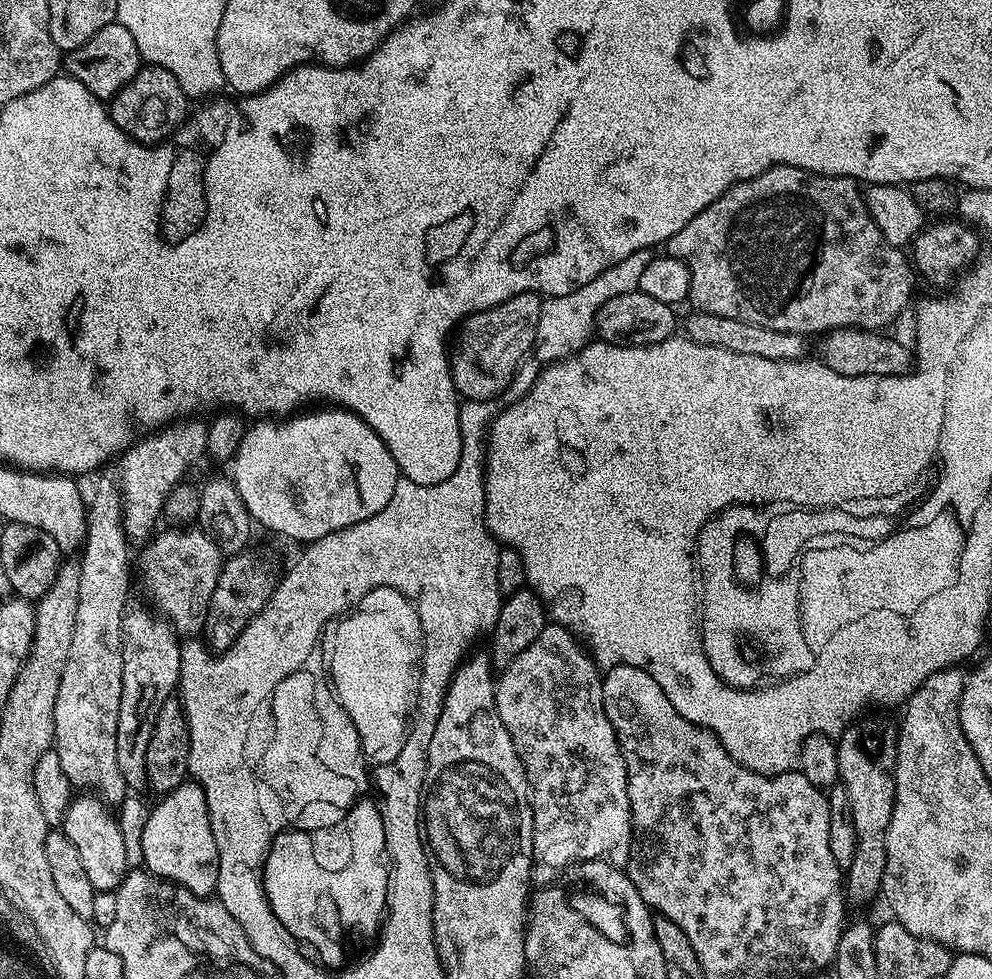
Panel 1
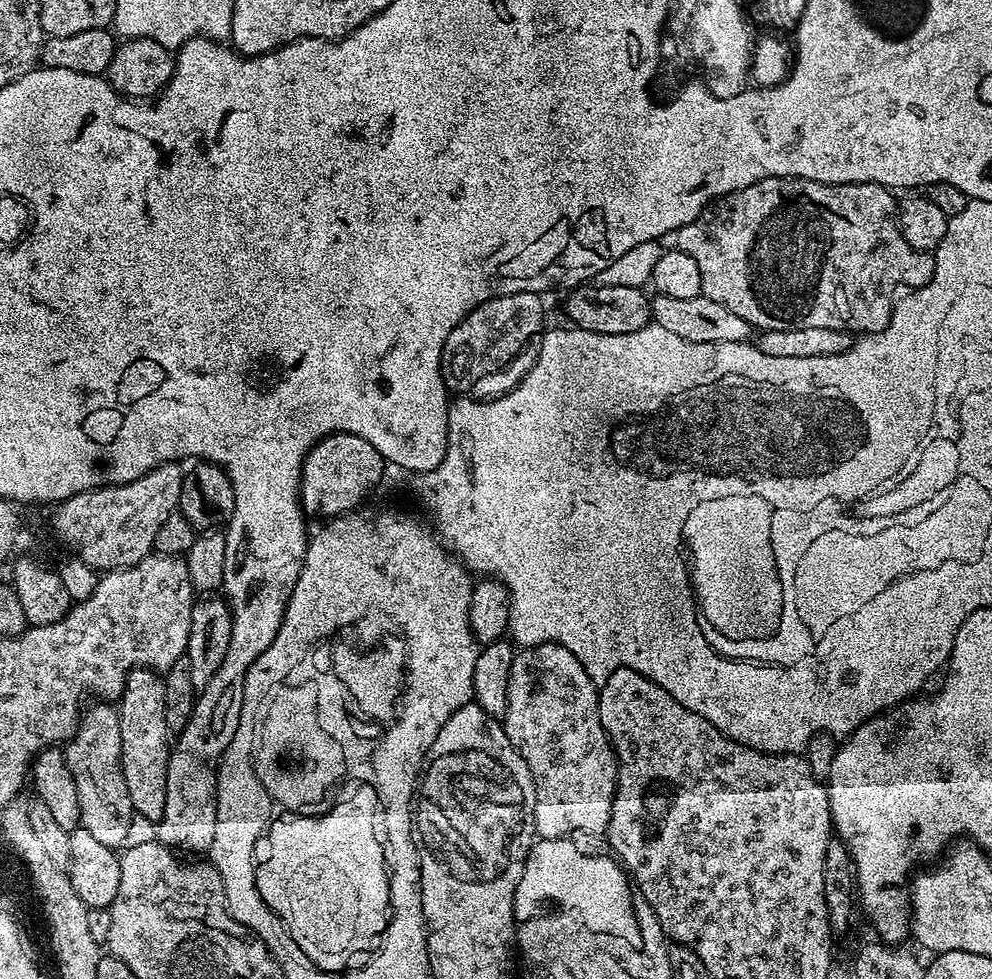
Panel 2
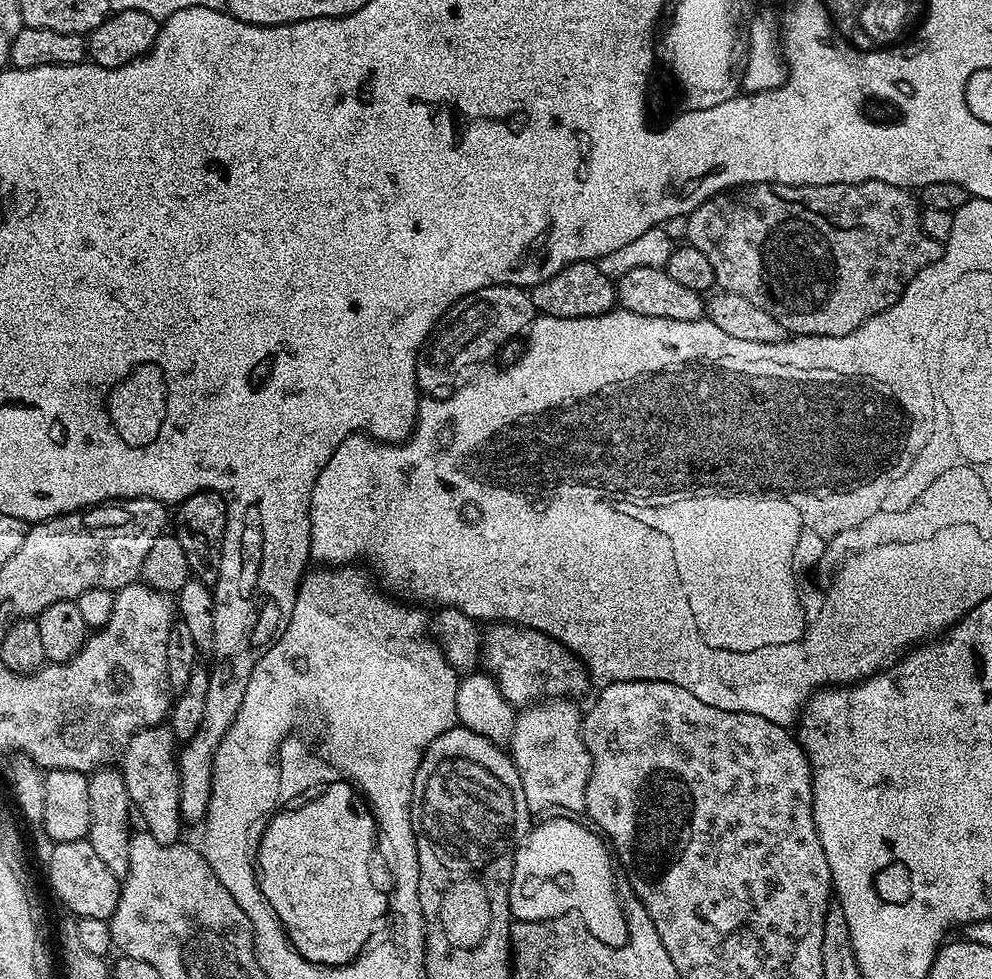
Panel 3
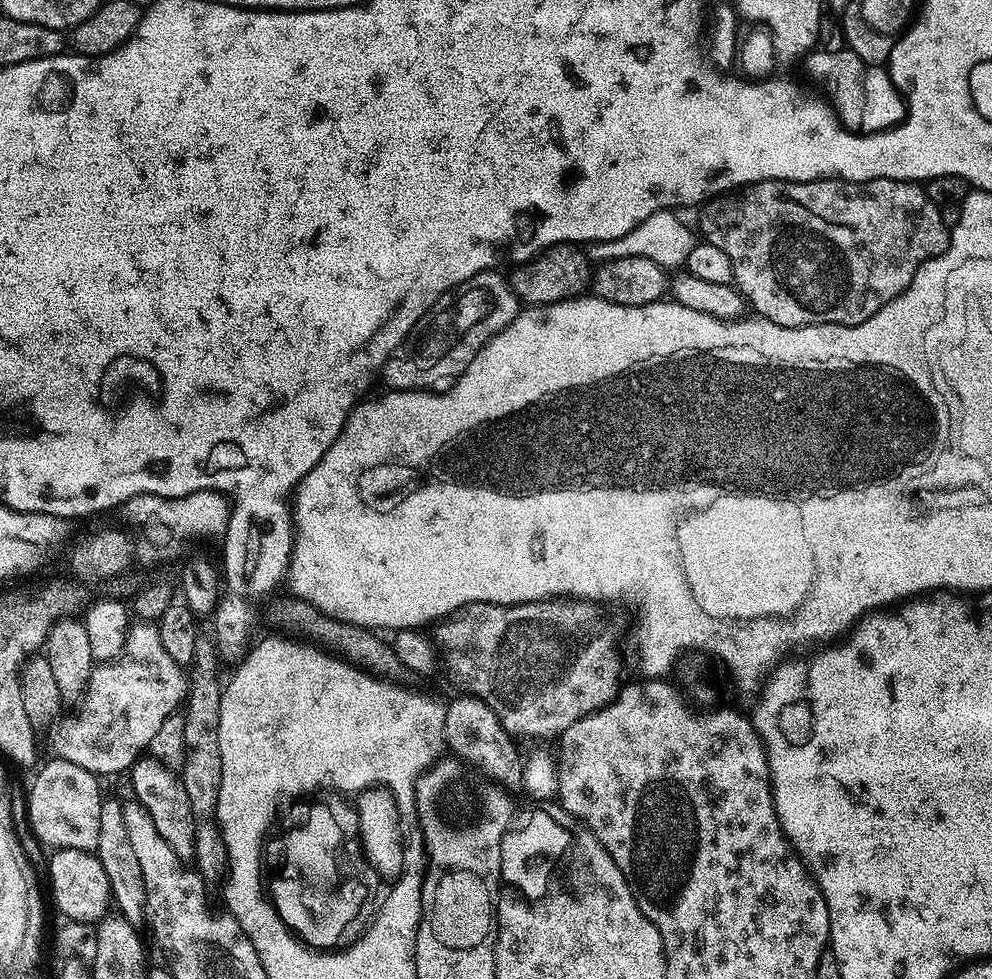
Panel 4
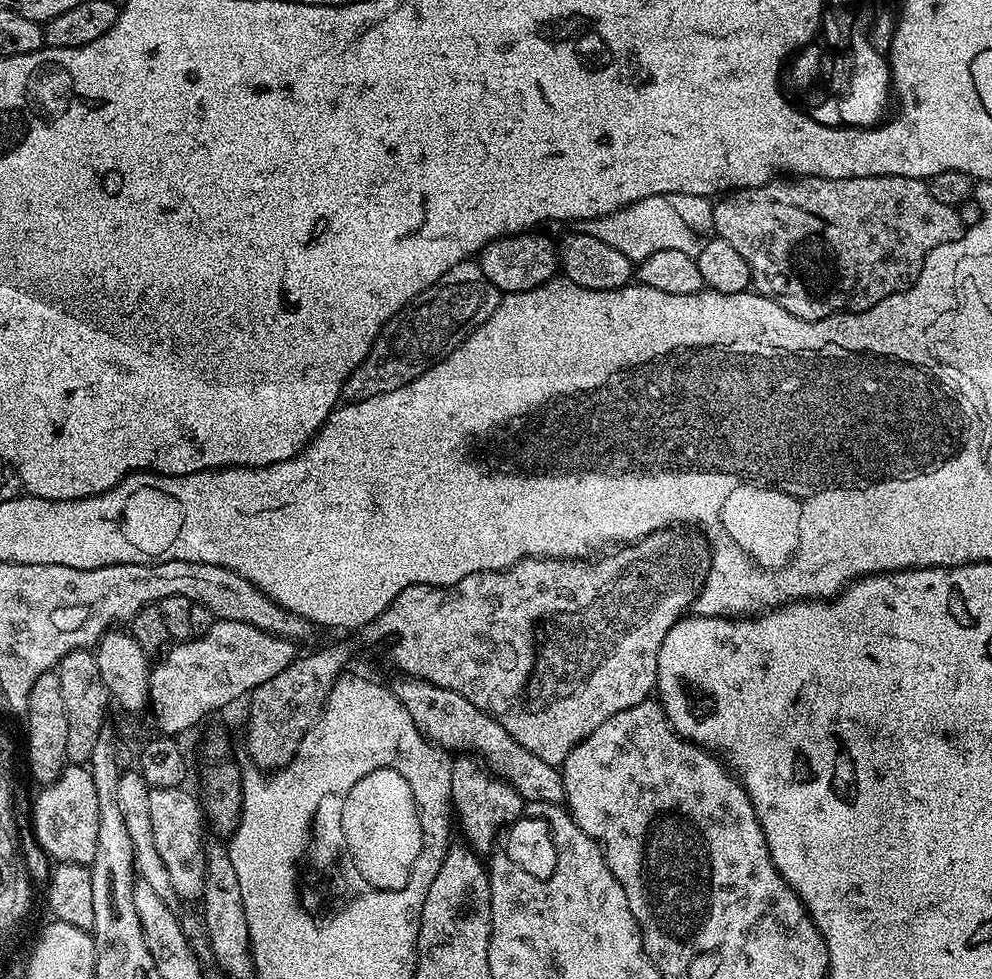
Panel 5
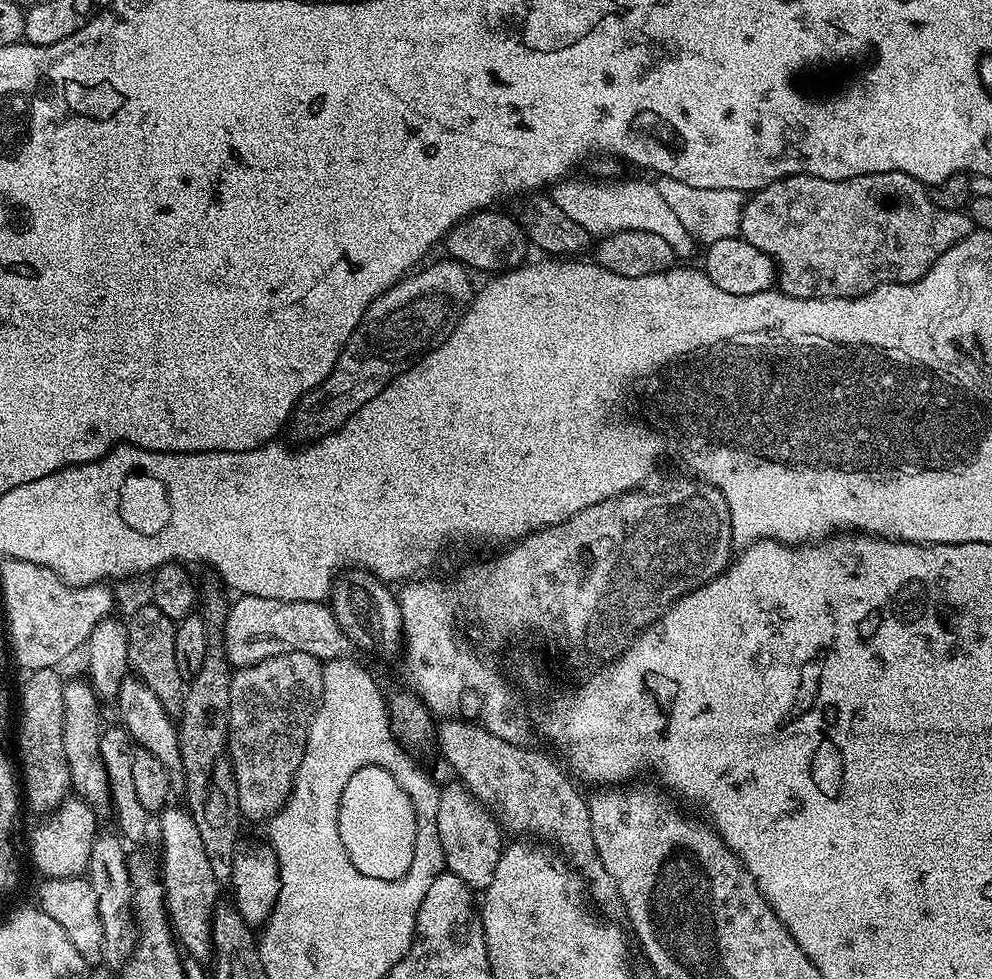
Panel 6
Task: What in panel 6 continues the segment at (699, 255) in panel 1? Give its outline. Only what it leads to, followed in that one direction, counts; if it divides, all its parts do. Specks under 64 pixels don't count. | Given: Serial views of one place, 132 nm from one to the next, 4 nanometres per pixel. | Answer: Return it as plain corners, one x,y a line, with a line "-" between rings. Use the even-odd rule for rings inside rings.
875,172
869,176
855,176
845,180
827,180
817,176
787,176
781,180
775,180
764,188
759,188
745,199
741,210
739,235
750,246
758,246
766,255
772,257
778,269
778,288
788,296
813,300
814,298
846,298
854,299
855,296
864,296
867,292
873,292
884,284
912,284
920,280
938,262
946,250
950,250
958,242
962,242
974,230
972,217
967,211
942,210
934,206
929,189
920,181
910,178
910,174
901,172

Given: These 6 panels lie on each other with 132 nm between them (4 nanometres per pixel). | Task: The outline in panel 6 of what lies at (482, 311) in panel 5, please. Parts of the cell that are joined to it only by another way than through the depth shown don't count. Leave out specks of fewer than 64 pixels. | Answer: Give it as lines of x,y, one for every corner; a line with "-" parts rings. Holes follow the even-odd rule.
443,259
429,268
421,267
405,276
396,287
383,292
368,307
362,322
354,334
350,334
350,342
346,342
334,370
330,370
328,377
317,388
311,388
296,403
294,425
301,441
319,440
321,436
339,430
387,384
397,380
436,345
450,338
468,311
468,305
472,303
474,287
468,277
471,276
469,269
459,260

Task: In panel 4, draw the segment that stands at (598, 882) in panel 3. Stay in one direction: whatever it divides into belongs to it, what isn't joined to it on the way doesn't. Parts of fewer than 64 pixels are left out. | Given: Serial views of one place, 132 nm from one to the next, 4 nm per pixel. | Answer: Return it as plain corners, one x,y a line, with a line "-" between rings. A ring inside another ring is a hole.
544,810
530,815
526,823
517,826
511,827
503,836
500,847
501,879
528,899
540,899
549,891
548,884
556,862
569,849
570,832

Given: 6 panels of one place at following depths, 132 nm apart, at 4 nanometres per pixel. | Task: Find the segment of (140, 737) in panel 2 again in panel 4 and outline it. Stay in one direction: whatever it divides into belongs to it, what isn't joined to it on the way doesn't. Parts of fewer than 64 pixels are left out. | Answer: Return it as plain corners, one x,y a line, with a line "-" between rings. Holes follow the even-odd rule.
141,758
132,765
132,793
140,805
150,814
158,834
162,834
166,846
178,854
185,862
191,861
196,854
196,815
192,812
192,799
186,794
186,786
181,782
175,771
170,771
160,761

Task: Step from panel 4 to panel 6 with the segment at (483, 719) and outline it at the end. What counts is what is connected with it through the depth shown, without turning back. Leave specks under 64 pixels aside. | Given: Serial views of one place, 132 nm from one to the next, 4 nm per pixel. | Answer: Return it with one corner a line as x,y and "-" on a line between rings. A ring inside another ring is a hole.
459,782
440,788
438,834
442,842
447,871
465,880
473,890
488,888
494,878
500,853
506,847
505,833
499,819

